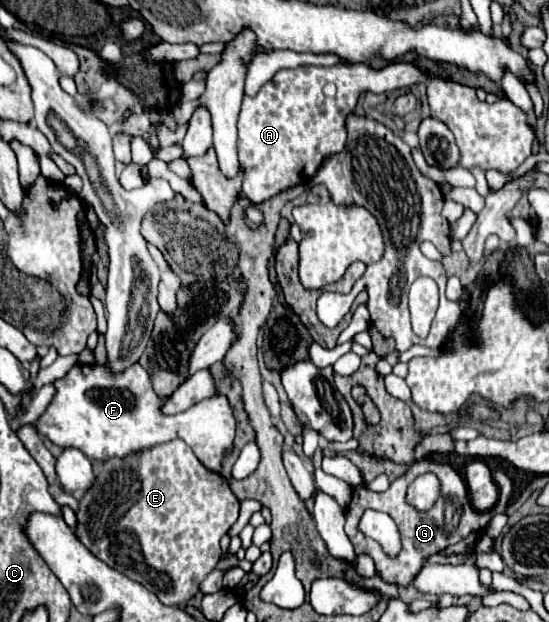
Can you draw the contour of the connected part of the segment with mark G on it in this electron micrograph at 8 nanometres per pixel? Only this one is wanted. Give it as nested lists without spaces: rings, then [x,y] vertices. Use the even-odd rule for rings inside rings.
[[[415,461],[415,463],[411,463],[411,465],[407,467],[407,471],[405,471],[401,477],[397,477],[397,479],[391,483],[391,487],[389,487],[387,491],[383,491],[383,493],[373,493],[373,491],[367,489],[365,485],[361,485],[361,487],[357,487],[357,489],[353,491],[353,499],[351,499],[351,503],[347,505],[347,509],[345,509],[345,533],[347,533],[347,537],[351,539],[357,555],[367,553],[367,555],[373,559],[373,563],[375,563],[375,573],[377,573],[385,583],[395,583],[397,587],[409,587],[409,585],[413,583],[415,575],[421,571],[421,567],[425,565],[425,561],[427,561],[431,555],[447,549],[449,545],[459,543],[459,541],[465,539],[471,531],[483,531],[497,513],[505,513],[505,511],[507,511],[507,501],[497,501],[497,505],[495,505],[493,509],[485,511],[485,513],[475,511],[475,509],[471,507],[471,503],[469,503],[467,493],[465,493],[461,473],[457,473],[451,465],[443,465],[443,463],[419,463],[419,461]],[[427,471],[435,473],[435,475],[441,479],[441,497],[439,497],[439,501],[435,503],[435,507],[433,507],[431,511],[419,513],[419,511],[415,511],[413,507],[409,507],[409,505],[405,503],[405,491],[407,491],[407,485],[409,485],[417,475],[427,473]],[[365,509],[385,511],[387,515],[391,515],[391,517],[395,519],[395,523],[397,523],[397,527],[399,527],[399,533],[401,533],[401,541],[403,541],[403,551],[399,553],[399,557],[389,559],[373,539],[365,537],[365,535],[357,529],[359,519],[361,519],[361,515],[363,515]]]

